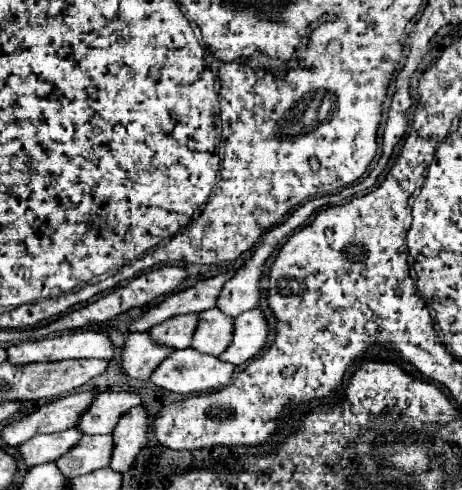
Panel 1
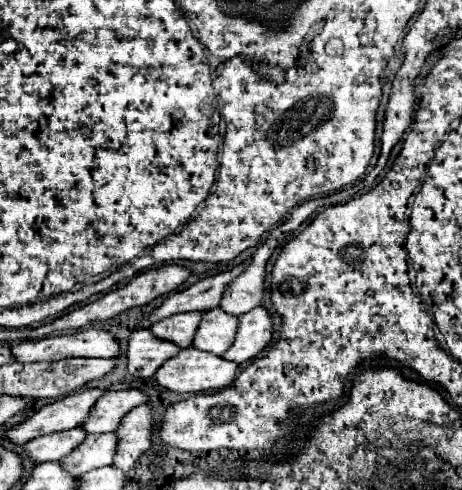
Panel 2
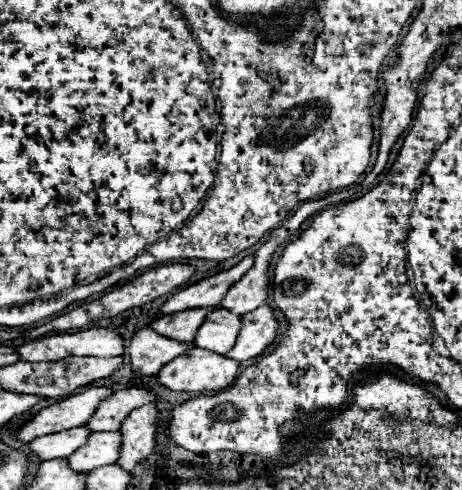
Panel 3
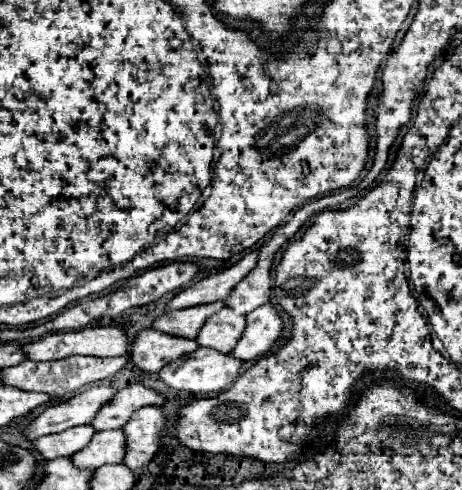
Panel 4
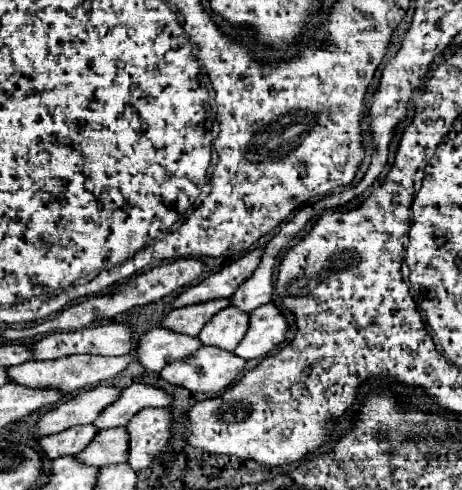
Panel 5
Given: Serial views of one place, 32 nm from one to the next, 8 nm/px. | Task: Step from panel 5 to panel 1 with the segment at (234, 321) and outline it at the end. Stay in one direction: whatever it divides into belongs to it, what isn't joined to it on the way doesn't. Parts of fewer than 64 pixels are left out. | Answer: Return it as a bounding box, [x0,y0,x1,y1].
[192,308,232,356]

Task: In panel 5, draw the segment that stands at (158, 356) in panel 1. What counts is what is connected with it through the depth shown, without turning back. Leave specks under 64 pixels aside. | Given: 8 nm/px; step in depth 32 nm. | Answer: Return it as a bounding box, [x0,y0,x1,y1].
[138,328,200,372]

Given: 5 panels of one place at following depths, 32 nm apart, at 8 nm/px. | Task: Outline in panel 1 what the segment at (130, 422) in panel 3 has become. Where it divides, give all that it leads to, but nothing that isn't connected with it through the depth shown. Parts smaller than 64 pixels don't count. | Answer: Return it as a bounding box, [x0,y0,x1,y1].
[110,406,148,472]

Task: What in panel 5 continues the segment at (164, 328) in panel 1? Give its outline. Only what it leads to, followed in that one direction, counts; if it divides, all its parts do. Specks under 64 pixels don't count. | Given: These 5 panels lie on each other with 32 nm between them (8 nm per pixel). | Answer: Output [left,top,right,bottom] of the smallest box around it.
[160,300,230,336]

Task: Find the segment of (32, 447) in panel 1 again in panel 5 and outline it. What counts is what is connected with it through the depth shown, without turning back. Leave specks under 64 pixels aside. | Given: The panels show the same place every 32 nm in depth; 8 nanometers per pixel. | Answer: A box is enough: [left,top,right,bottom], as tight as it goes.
[40,424,98,458]

